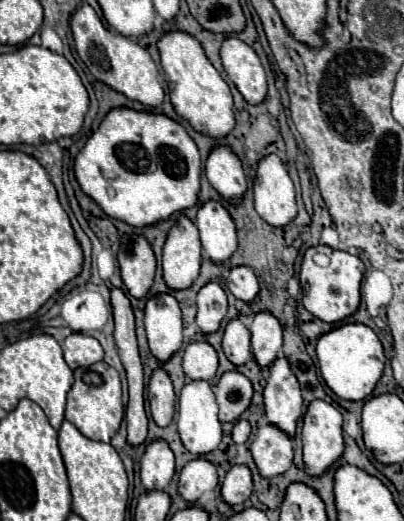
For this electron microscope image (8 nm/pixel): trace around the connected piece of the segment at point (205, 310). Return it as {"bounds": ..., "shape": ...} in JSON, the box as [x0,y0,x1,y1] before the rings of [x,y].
{"bounds":[195,283,227,335],"shape":[[[207,283],[197,293],[197,317],[195,323],[203,335],[215,333],[227,315],[227,295],[219,283]]]}

